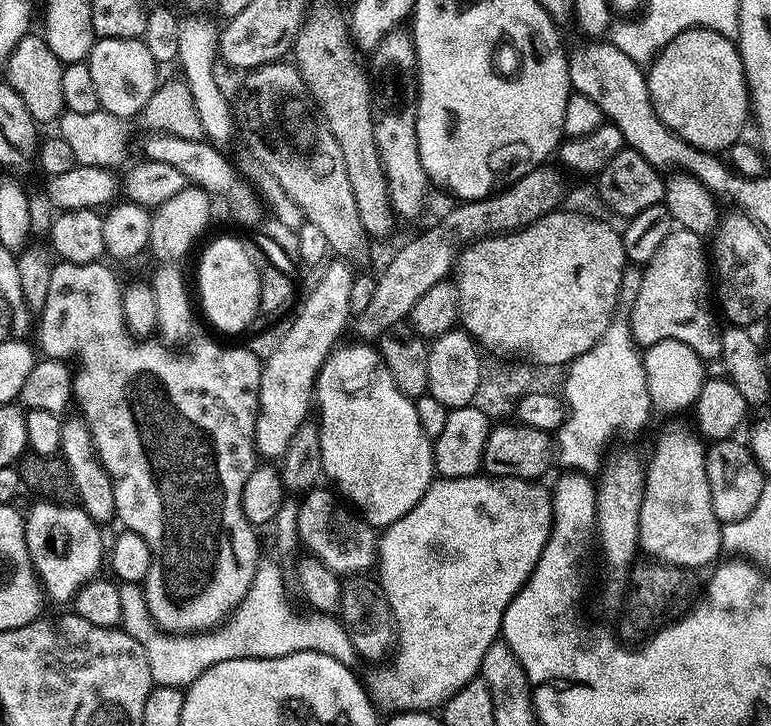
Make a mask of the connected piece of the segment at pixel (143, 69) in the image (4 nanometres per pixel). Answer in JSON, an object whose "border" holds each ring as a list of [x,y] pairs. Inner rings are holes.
{"border":[[[97,39],[86,61],[94,87],[98,89],[98,102],[103,111],[117,118],[139,117],[156,92],[158,79],[156,59],[146,50],[143,39]]]}

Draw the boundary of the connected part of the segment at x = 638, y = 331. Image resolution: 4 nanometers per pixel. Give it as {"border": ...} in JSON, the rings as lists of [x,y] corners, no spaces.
{"border":[[[681,228],[673,229],[658,254],[645,265],[642,286],[628,316],[637,345],[647,348],[662,340],[674,339],[690,346],[703,360],[721,357],[722,333],[712,297],[710,254],[704,244],[703,237]]]}

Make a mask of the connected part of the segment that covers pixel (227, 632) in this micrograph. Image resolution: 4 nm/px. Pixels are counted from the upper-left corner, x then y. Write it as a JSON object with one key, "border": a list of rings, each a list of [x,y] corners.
{"border":[[[261,563],[256,569],[250,590],[246,590],[246,598],[219,628],[179,638],[169,638],[153,623],[140,584],[124,584],[120,588],[122,627],[130,634],[130,638],[134,638],[134,642],[138,642],[138,646],[142,646],[142,650],[146,650],[146,662],[150,662],[153,685],[184,690],[206,670],[210,670],[210,666],[218,666],[218,662],[242,658],[265,660],[295,652],[330,654],[330,658],[338,658],[338,662],[355,669],[361,659],[343,623],[332,614],[317,615],[317,620],[296,616],[295,610],[288,605],[288,592],[284,589],[284,576],[279,568],[281,565],[276,564]]]}

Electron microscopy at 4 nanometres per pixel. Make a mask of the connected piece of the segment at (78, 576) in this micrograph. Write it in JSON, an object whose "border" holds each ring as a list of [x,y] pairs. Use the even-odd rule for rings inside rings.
{"border":[[[35,501],[29,512],[25,513],[24,533],[26,534],[28,557],[39,583],[48,595],[58,601],[71,601],[84,585],[97,577],[100,564],[104,562],[104,547],[101,544],[101,527],[97,521],[85,514],[83,507],[54,504],[48,501]]]}

